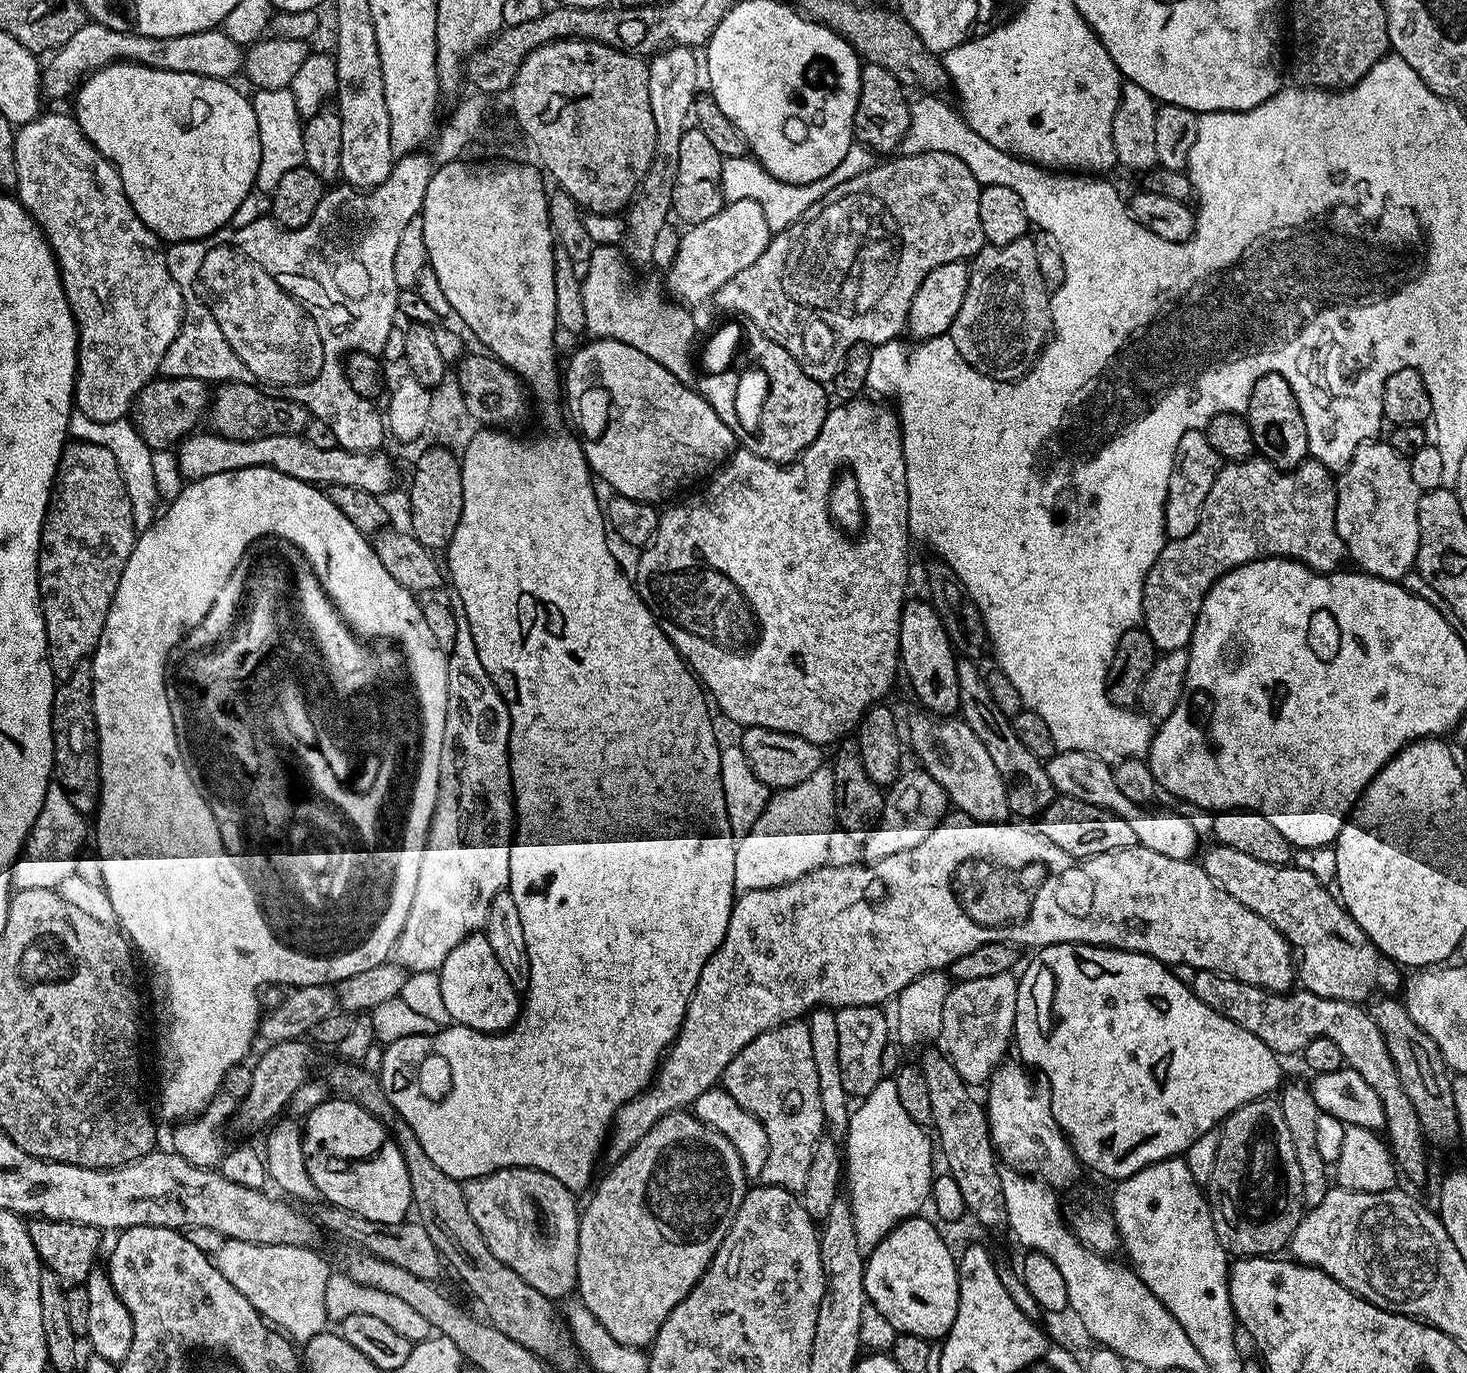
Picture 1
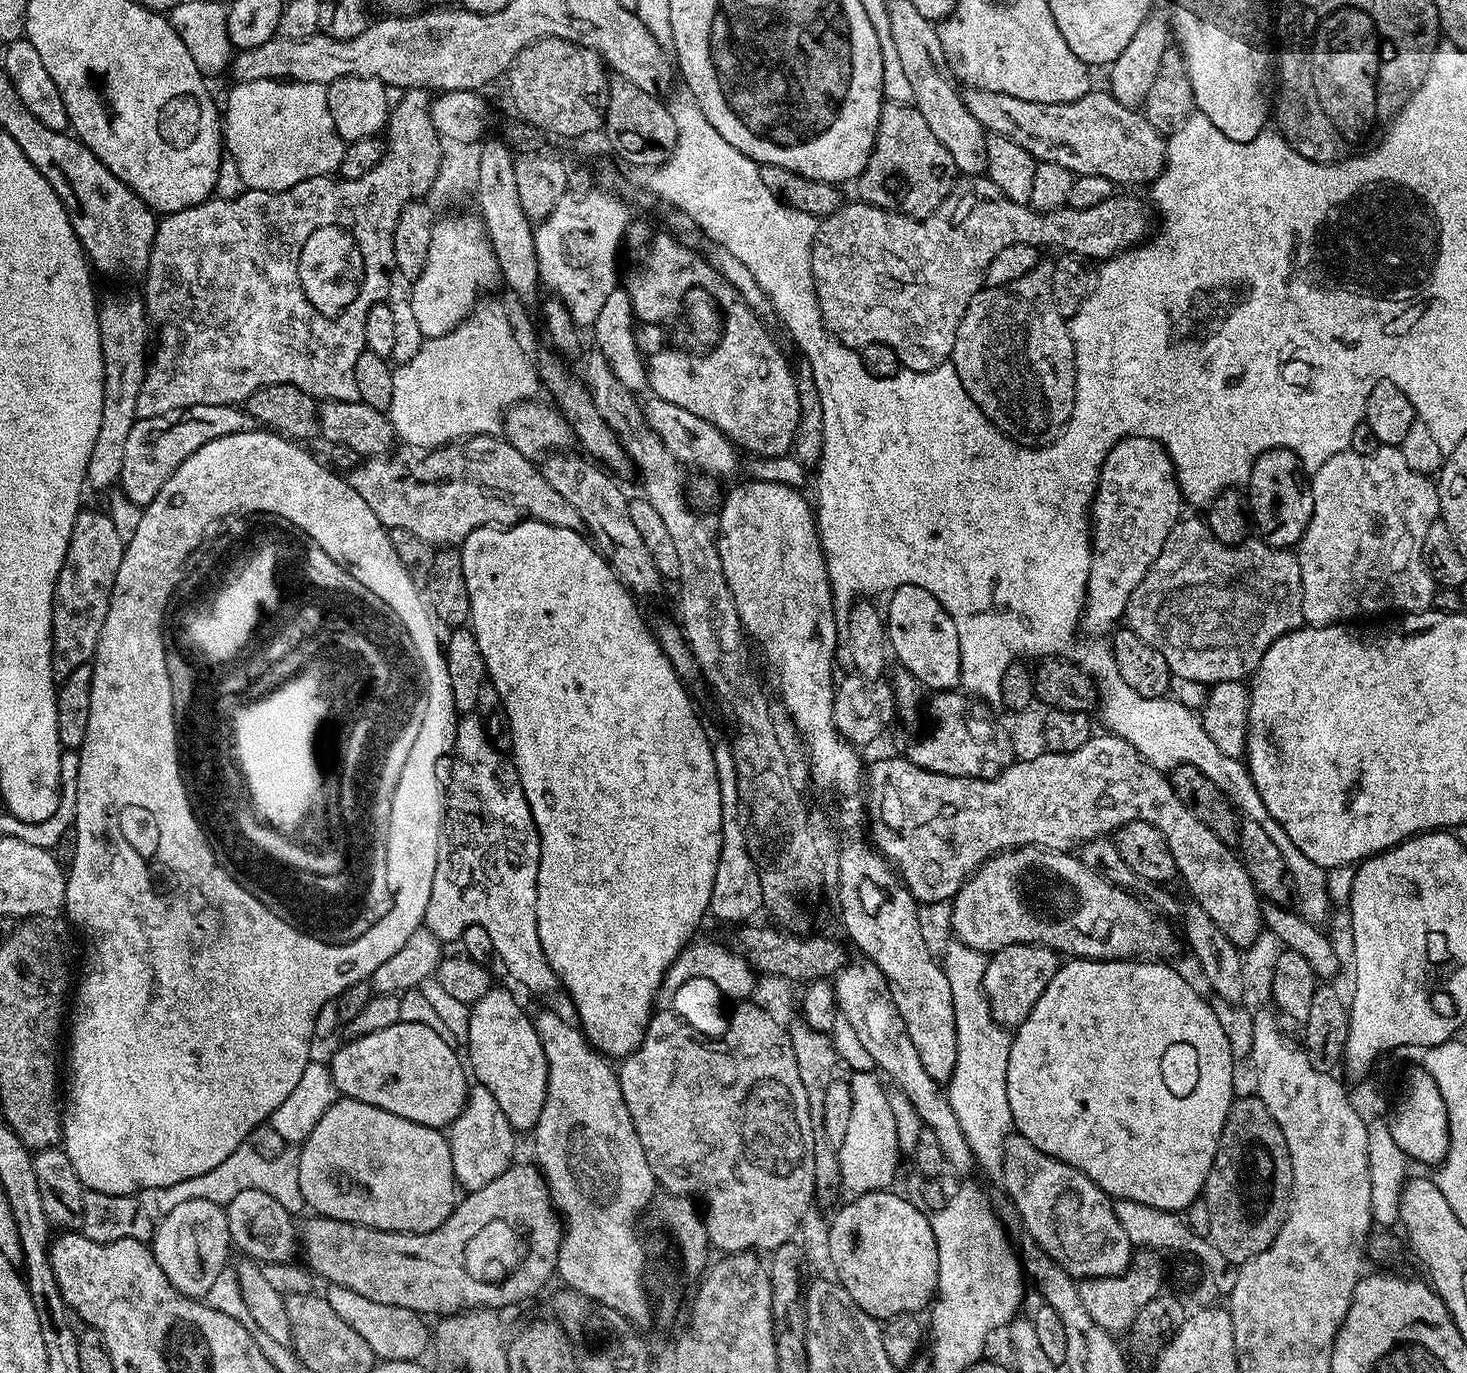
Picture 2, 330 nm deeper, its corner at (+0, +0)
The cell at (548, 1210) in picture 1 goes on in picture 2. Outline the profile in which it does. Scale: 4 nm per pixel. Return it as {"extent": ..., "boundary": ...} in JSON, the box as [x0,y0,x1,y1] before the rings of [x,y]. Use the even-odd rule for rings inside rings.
{"extent":[446,1083,517,1193],"boundary":[[[473,1083],[469,1087],[468,1102],[446,1135],[456,1183],[465,1193],[482,1190],[482,1186],[494,1182],[494,1178],[501,1176],[514,1163],[512,1155],[516,1152],[517,1133],[512,1131],[506,1114],[502,1114],[502,1106],[498,1106],[494,1094],[490,1094],[486,1086]]]}

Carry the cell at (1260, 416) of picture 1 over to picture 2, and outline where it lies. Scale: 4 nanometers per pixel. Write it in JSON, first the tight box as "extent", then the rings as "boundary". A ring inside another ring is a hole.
{"extent":[1246,448,1314,548],"boundary":[[[1271,448],[1252,462],[1252,473],[1246,485],[1251,519],[1260,527],[1259,539],[1271,548],[1299,545],[1314,510],[1312,485],[1306,479],[1304,465],[1290,448]]]}

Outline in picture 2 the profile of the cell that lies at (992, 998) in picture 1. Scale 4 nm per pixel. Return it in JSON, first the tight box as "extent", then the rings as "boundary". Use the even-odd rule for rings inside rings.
{"extent":[983,944,1057,1030],"boundary":[[[1008,944],[1002,950],[991,953],[988,956],[983,989],[996,1023],[1003,1024],[1005,1029],[1012,1030],[1022,1022],[1026,1022],[1030,1010],[1034,1010],[1034,1002],[1042,998],[1042,990],[1046,990],[1046,986],[1054,978],[1057,967],[1057,953],[1041,944]]]}

